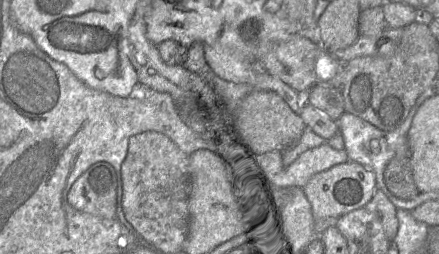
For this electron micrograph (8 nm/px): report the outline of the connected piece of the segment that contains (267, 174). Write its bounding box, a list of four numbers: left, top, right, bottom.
[250,142,349,190]

